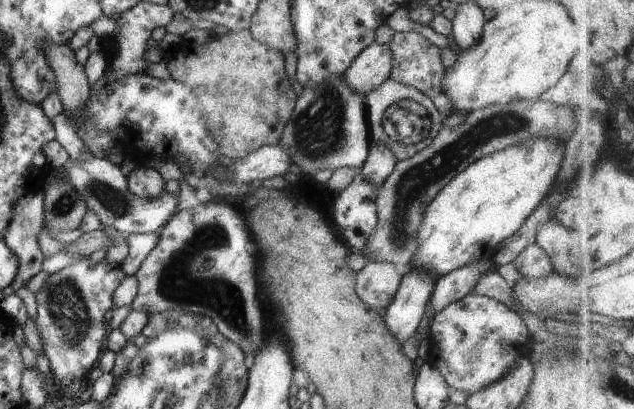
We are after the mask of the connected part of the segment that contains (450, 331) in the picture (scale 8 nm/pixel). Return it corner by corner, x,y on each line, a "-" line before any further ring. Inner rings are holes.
470,293
433,315
428,327
427,361
436,366
450,390
474,393
500,379
521,355
521,342
529,333
522,319
508,306

